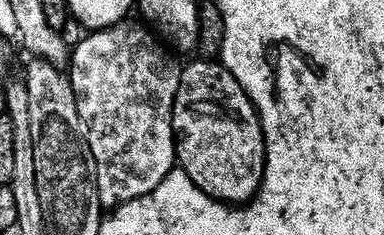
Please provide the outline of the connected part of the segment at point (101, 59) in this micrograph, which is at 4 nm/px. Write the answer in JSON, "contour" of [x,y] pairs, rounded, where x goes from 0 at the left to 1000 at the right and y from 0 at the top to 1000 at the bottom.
{"contour":[[[359,89],[339,94],[294,98],[263,132],[224,140],[195,200],[190,187],[177,234],[177,332],[203,426],[214,566],[245,702],[255,855],[276,889],[380,830],[458,711],[448,489],[469,285],[453,272],[456,238],[388,115]]]}

